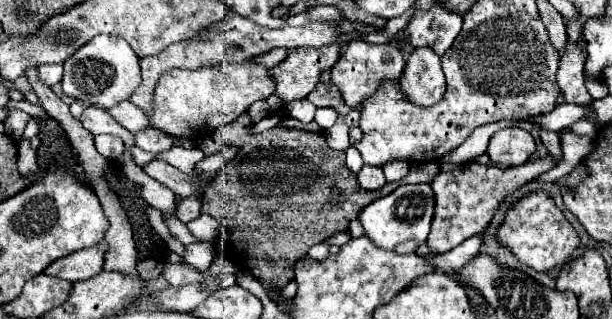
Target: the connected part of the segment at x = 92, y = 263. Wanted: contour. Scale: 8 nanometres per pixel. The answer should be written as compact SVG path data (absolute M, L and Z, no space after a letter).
M92 247L56 259L44 269L44 275L48 273L52 277L76 283L98 275L102 271L102 265L104 265L104 253L98 247Z

